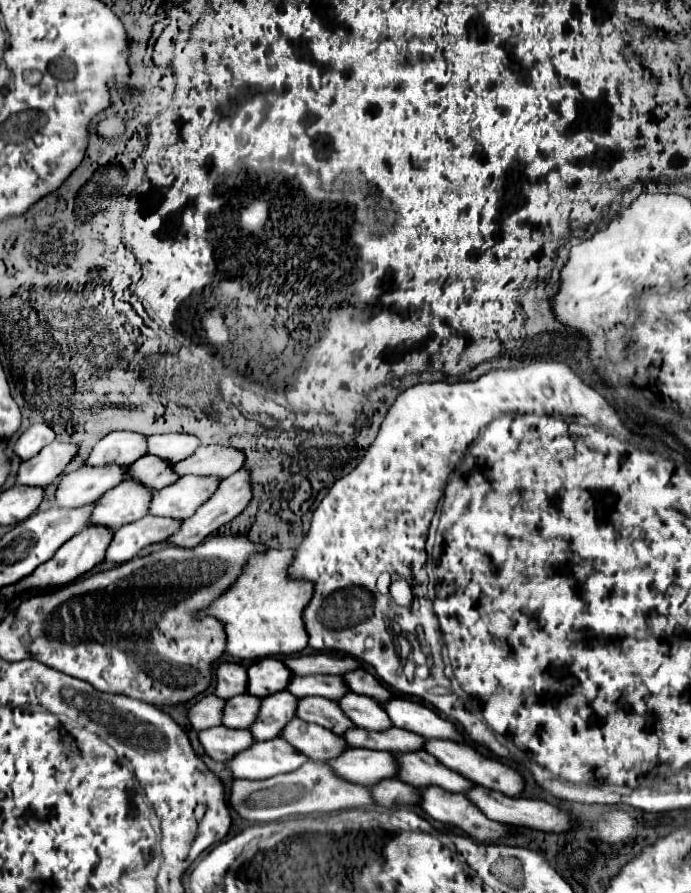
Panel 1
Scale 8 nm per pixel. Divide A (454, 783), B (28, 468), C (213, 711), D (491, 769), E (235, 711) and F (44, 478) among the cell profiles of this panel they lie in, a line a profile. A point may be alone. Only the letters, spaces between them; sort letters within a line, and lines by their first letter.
A
B F
C
D
E

